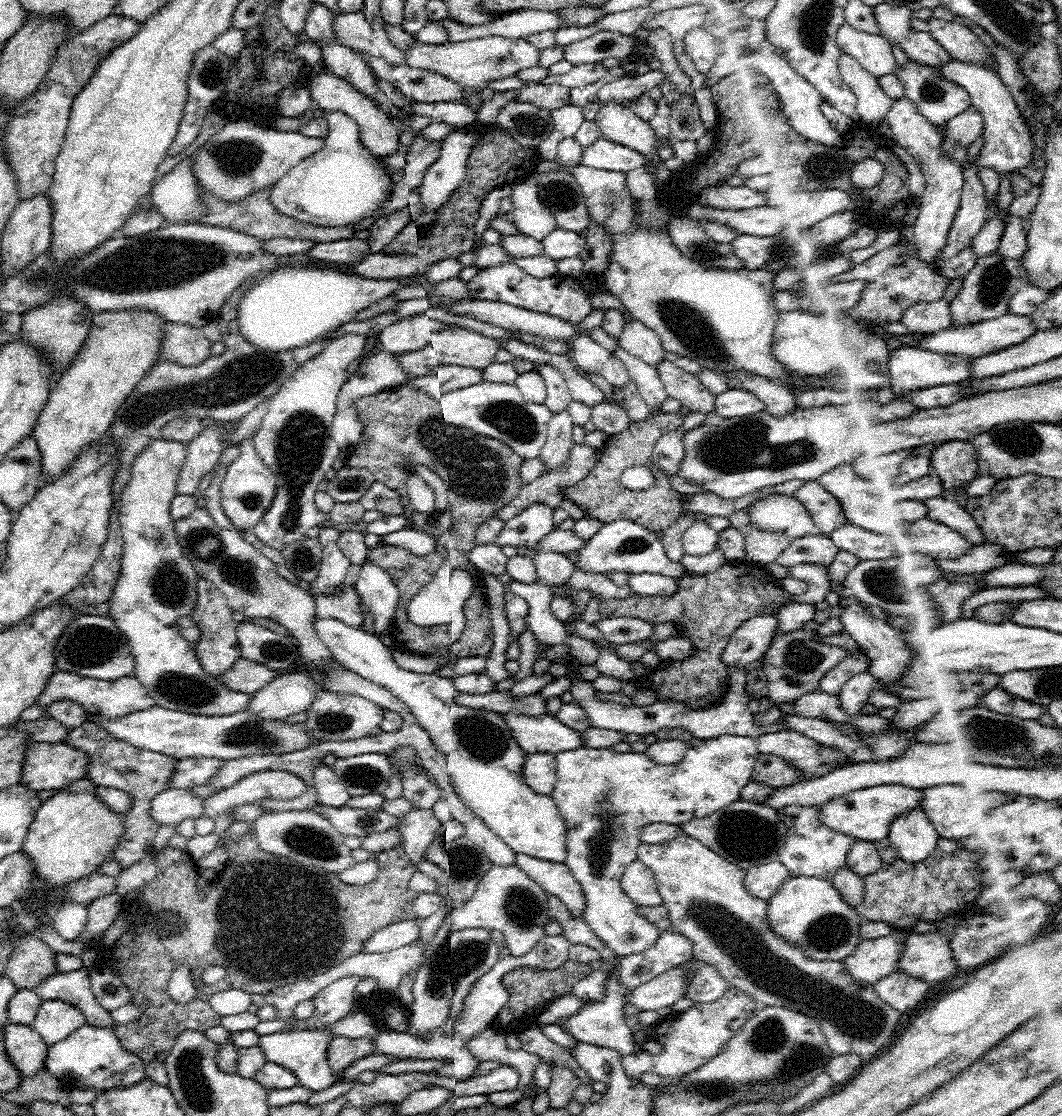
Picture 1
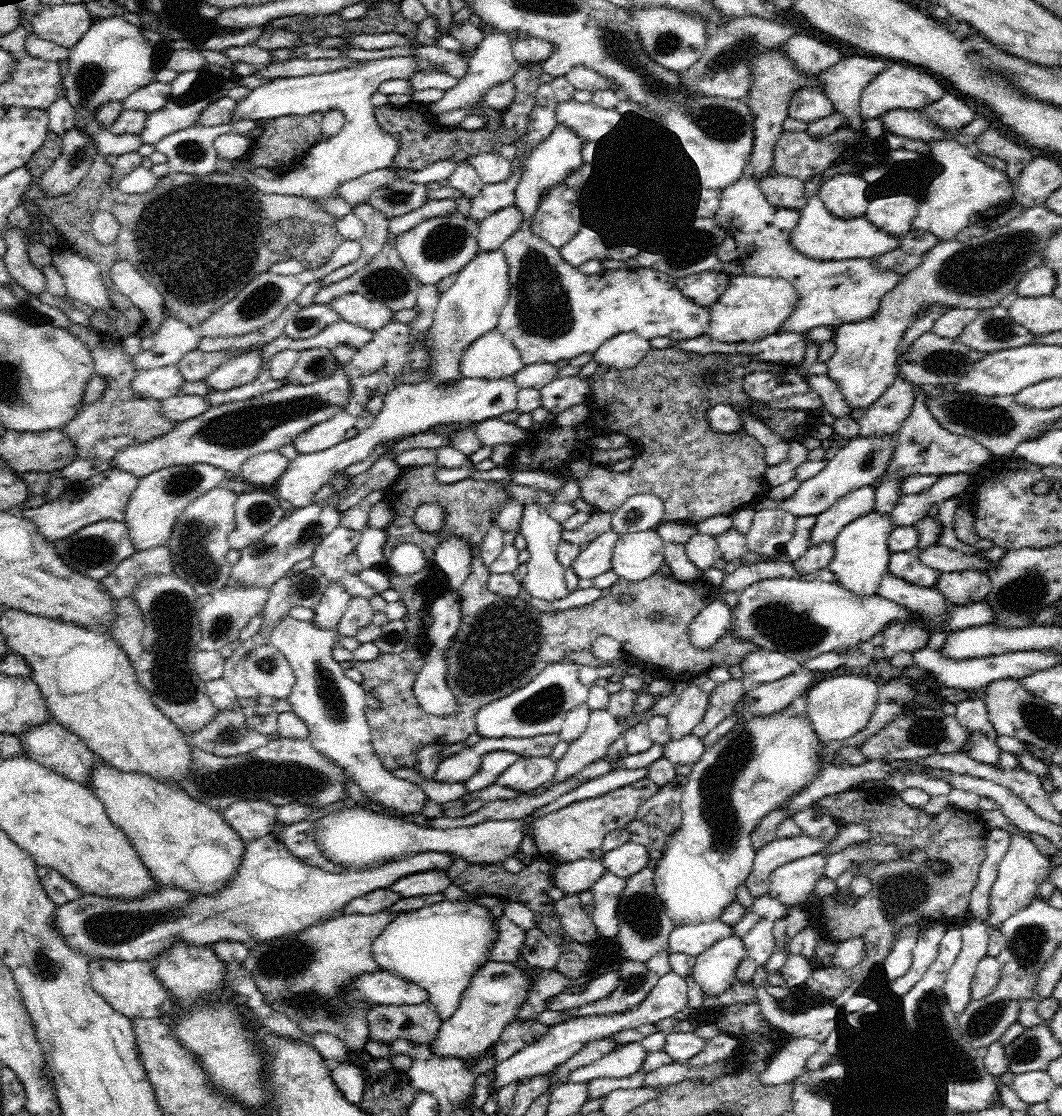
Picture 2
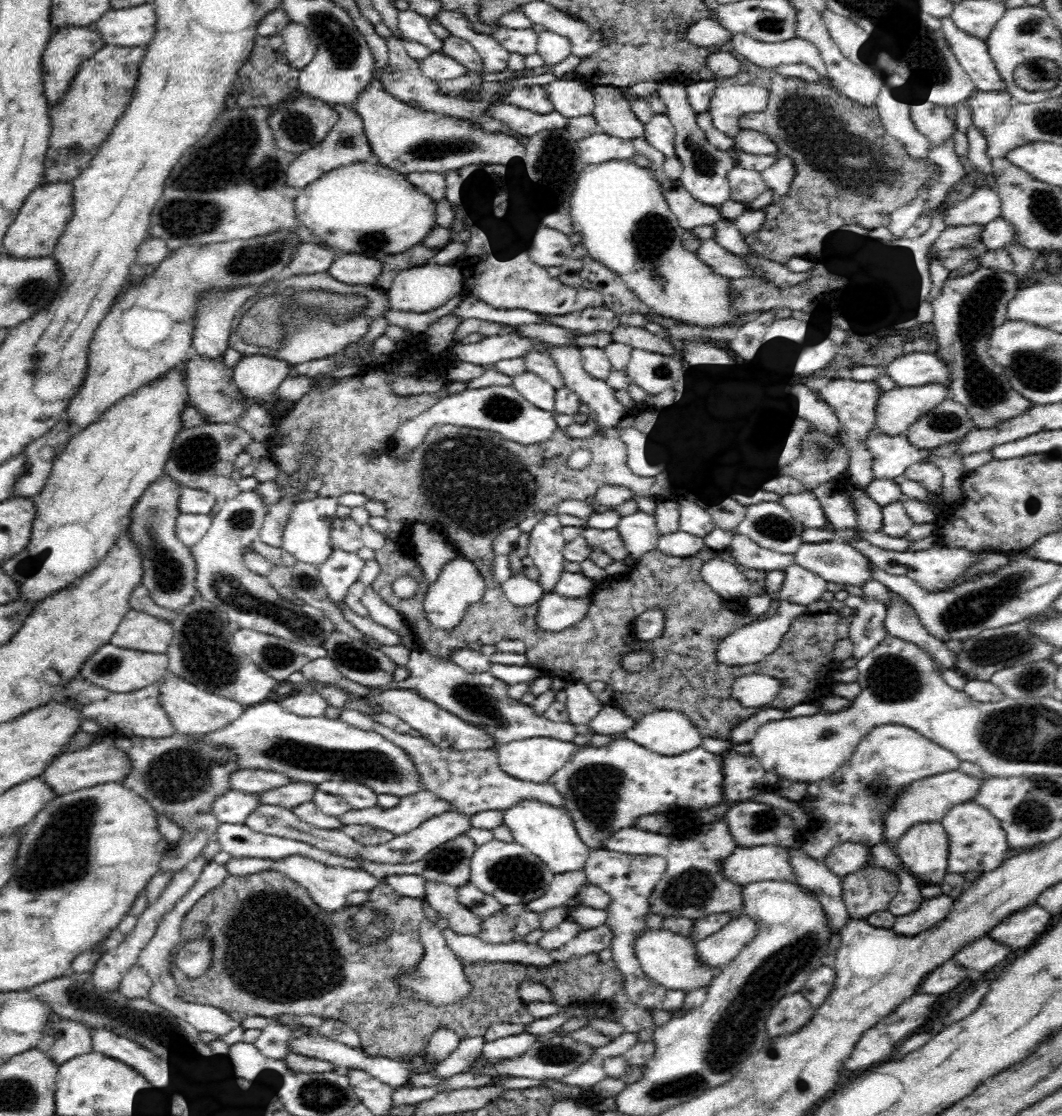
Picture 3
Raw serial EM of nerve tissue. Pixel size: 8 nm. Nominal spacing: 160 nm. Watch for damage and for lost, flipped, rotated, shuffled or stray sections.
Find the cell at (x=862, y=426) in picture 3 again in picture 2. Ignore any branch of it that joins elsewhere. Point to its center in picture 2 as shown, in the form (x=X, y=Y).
(x=895, y=638)

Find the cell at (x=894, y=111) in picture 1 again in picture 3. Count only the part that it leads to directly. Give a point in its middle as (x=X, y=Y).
(x=930, y=120)

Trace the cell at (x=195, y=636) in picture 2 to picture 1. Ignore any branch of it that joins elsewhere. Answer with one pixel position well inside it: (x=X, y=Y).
(x=157, y=585)

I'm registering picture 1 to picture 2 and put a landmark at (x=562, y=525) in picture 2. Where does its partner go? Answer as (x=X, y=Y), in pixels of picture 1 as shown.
(x=567, y=587)

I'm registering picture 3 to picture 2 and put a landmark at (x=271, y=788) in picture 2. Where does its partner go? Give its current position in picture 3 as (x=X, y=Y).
(x=224, y=393)

